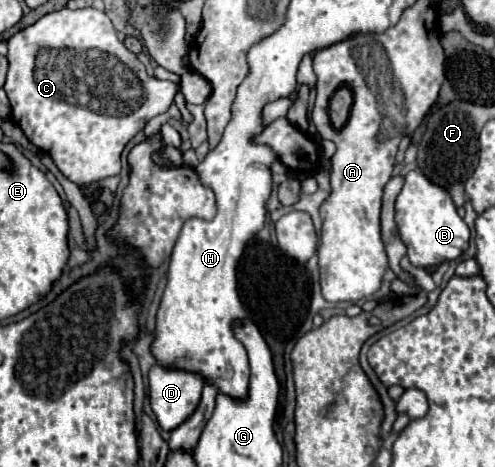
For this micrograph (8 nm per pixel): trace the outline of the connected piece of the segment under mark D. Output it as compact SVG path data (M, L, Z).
M155 364L149 372L149 400L159 426L163 430L173 430L185 418L189 418L189 414L193 414L193 410L197 408L197 402L201 398L201 388L203 388L203 378L199 372Z

